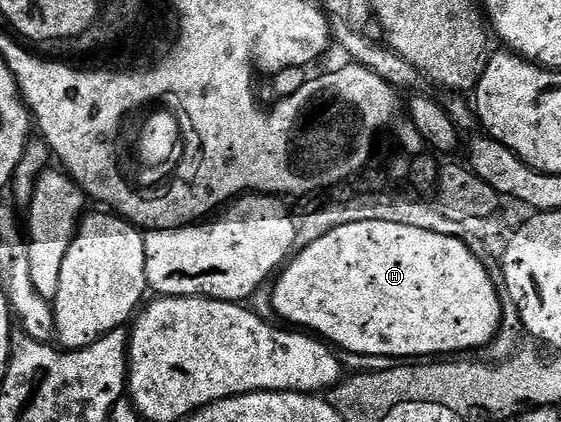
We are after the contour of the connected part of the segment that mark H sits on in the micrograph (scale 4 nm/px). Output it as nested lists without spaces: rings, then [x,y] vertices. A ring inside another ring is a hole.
[[[350,219],[345,225],[336,226],[334,230],[328,231],[316,242],[309,243],[308,247],[297,250],[289,264],[277,274],[270,293],[275,314],[279,318],[282,316],[284,320],[291,321],[291,323],[286,322],[291,326],[313,331],[319,338],[333,343],[339,350],[347,349],[350,353],[359,353],[360,356],[371,357],[371,359],[379,357],[434,359],[439,355],[462,355],[465,354],[462,353],[465,349],[478,349],[481,345],[482,348],[489,346],[497,335],[498,325],[501,323],[501,305],[497,299],[496,287],[493,286],[488,271],[481,265],[479,259],[476,259],[476,256],[473,255],[471,246],[469,244],[465,245],[460,237],[458,235],[452,237],[440,235],[404,223],[354,222]]]

